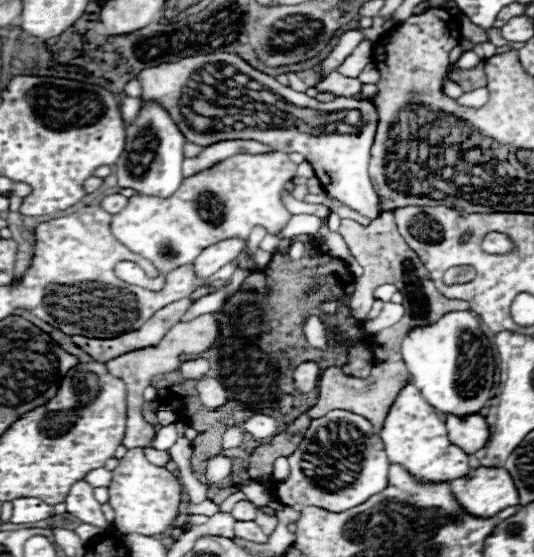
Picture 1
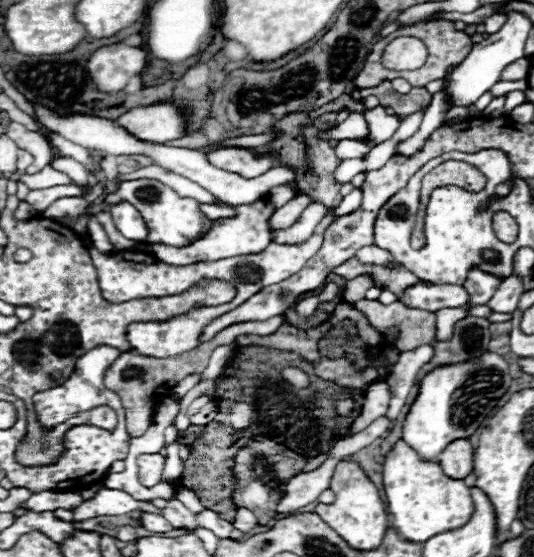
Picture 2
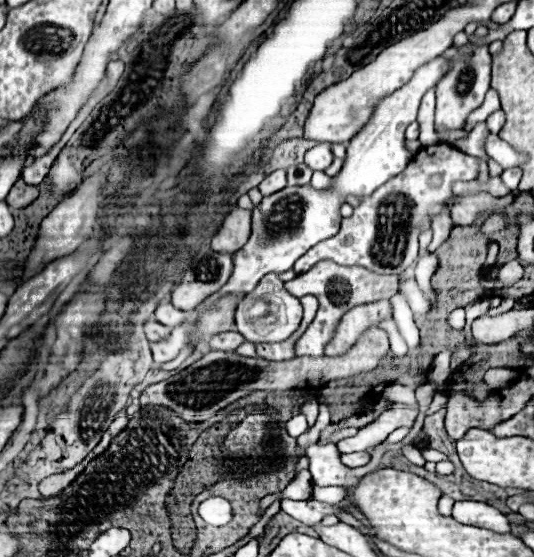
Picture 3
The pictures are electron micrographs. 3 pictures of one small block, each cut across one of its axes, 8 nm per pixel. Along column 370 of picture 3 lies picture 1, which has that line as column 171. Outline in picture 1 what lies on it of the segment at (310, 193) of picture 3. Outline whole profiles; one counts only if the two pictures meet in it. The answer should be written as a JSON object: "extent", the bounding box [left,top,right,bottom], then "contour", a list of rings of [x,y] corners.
{"extent":[116,102,184,196],"contour":[[[142,102],[140,116],[126,126],[126,148],[120,160],[116,162],[116,176],[120,188],[132,188],[140,194],[150,196],[170,196],[176,192],[182,176],[184,162],[184,134],[178,130],[176,122],[170,118],[166,108],[160,102]]]}

